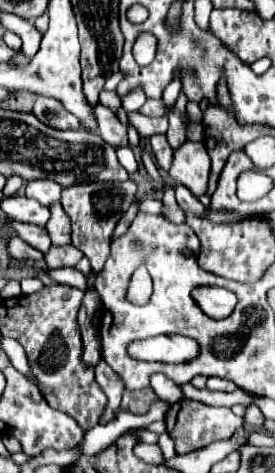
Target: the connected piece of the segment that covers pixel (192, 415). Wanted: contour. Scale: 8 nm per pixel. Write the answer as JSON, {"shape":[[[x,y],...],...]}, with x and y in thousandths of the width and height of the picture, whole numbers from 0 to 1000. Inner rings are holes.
{"shape":[[[691,846],[691,867],[625,867],[604,875],[604,909],[618,926],[640,934],[640,960],[684,960],[698,951],[727,951],[771,934],[836,926],[865,901],[880,901],[887,888],[858,879],[836,863],[778,863],[749,858],[735,850]]]}

